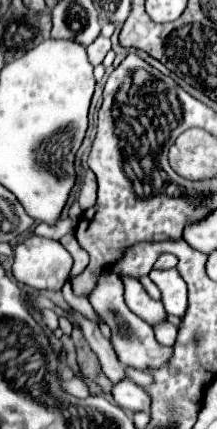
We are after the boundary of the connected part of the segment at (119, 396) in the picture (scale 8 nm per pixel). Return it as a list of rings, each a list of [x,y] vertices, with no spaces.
[[[121,379],[119,383],[115,383],[111,389],[111,395],[113,395],[113,401],[125,411],[149,413],[149,405],[151,405],[149,395],[131,379]]]

